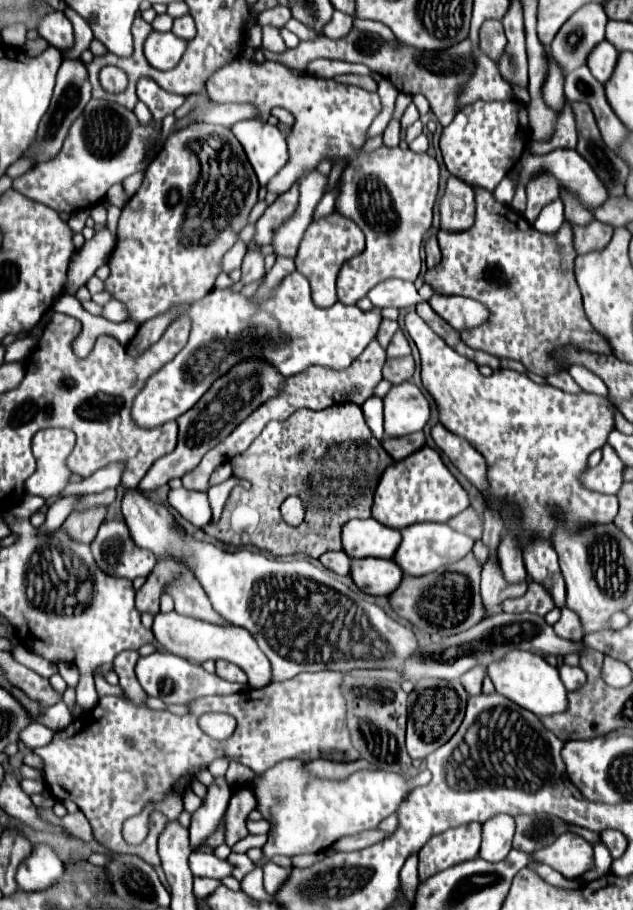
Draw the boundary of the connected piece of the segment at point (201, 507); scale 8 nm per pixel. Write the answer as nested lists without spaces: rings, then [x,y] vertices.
[[[172,489],[168,493],[168,503],[192,525],[196,527],[204,527],[212,513],[210,513],[210,505],[208,505],[208,497],[206,493],[200,491],[188,491],[188,489]]]

